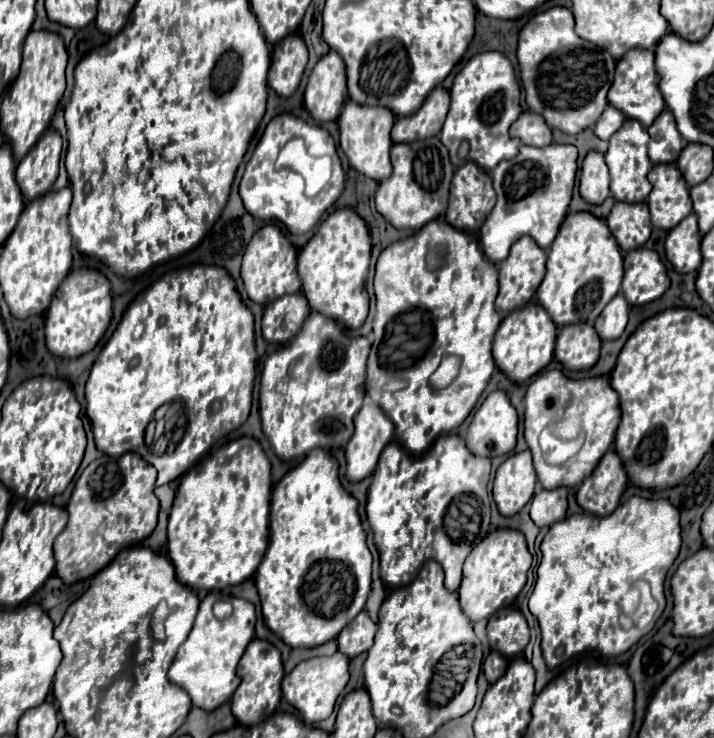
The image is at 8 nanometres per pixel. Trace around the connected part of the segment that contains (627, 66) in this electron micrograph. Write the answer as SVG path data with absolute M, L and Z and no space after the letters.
M632 49L616 63L616 77L614 77L614 83L608 91L608 101L616 109L620 109L628 119L636 119L644 127L650 127L652 121L656 119L656 115L660 115L660 111L664 111L664 107L666 107L664 97L660 95L658 81L660 81L660 75L656 71L654 51Z

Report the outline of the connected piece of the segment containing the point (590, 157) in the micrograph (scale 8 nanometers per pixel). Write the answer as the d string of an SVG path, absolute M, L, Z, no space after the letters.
M588 151L580 171L580 195L590 203L602 203L610 195L608 183L610 179L604 155L598 151Z

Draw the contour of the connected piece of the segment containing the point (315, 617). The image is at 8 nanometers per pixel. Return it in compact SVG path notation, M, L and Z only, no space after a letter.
M312 449L308 457L296 469L286 473L272 491L270 545L256 571L256 587L266 625L290 647L316 647L336 639L338 633L364 609L370 593L370 571L372 555L358 517L358 501L342 487L338 461L322 449Z

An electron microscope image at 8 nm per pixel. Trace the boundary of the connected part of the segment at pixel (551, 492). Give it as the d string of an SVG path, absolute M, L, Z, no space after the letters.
M556 487L556 489L544 489L534 495L530 517L538 527L548 527L560 519L566 517L568 509L568 489Z

